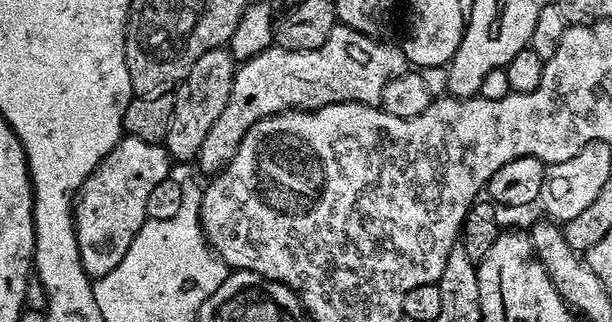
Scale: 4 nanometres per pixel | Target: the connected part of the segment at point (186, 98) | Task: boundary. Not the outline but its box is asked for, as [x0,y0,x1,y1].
[162,47,237,161]

